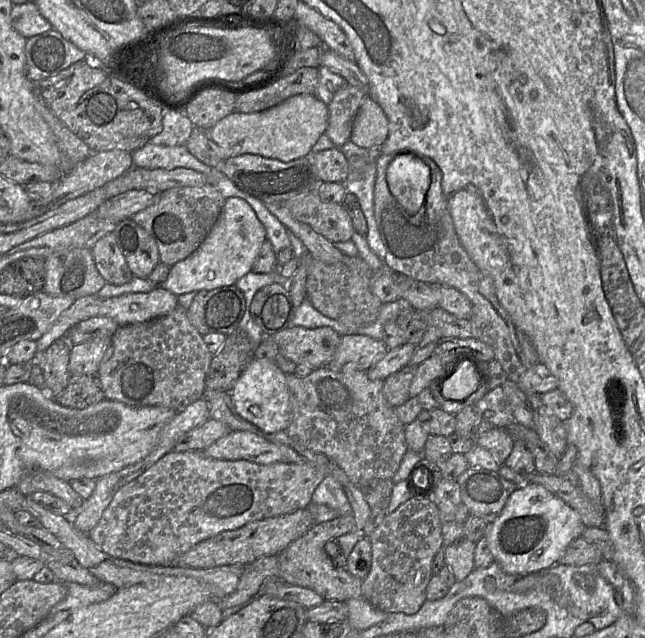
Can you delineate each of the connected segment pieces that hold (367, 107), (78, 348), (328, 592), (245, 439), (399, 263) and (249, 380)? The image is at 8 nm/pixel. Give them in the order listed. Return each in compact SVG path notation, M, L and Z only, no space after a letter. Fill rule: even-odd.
M366 96L354 118L350 140L366 149L380 149L389 134L388 119L378 103Z
M104 336L73 345L70 348L69 353L70 374L89 376L96 375L103 355L110 344L111 338Z
M353 514L314 525L303 537L277 555L279 579L288 585L311 589L325 601L347 602L350 599L362 597L363 581L351 575L347 569L335 566L325 551L328 541L337 540L345 534L355 532L358 532L358 529Z
M231 431L202 452L214 459L246 460L260 465L286 461L277 445L250 431Z
M380 155L376 161L376 181L374 187L374 216L381 239L386 247L386 257L384 264L395 272L402 273L417 281L422 281L431 285L445 285L455 288L463 293L471 302L472 313L470 316L472 326L472 338L475 338L487 346L489 346L495 355L503 370L505 371L508 380L514 382L527 396L531 403L534 415L534 430L542 440L542 442L549 448L554 456L560 458L567 447L567 430L564 421L554 416L548 409L546 409L541 401L541 395L536 393L531 386L531 370L525 366L518 356L518 338L515 325L507 313L507 311L500 304L494 282L492 278L481 271L478 266L472 261L457 236L452 217L450 215L446 199L442 190L442 171L439 166L429 158L420 158L430 169L431 183L426 194L425 202L420 210L414 214L409 214L392 195L386 180L386 172L390 162L399 155Z
M254 358L236 381L230 395L237 414L263 433L286 431L291 423L292 411L286 374L274 360Z

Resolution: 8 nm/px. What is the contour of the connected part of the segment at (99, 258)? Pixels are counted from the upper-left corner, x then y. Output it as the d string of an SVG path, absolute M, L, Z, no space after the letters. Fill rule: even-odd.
M113 233L100 238L92 246L91 253L95 266L106 283L123 285L132 279L133 274L116 244Z

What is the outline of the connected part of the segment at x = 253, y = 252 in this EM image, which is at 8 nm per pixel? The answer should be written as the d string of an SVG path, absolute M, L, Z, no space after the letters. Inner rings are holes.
M228 198L217 221L199 248L188 258L170 267L163 288L179 296L234 285L252 271L255 259L266 239L265 227L258 220L254 210L239 198Z

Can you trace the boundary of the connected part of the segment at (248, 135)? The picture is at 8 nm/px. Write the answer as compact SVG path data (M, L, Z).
M299 94L262 112L232 112L208 130L210 139L223 151L223 159L243 154L290 162L309 156L328 126L328 106L313 94Z

